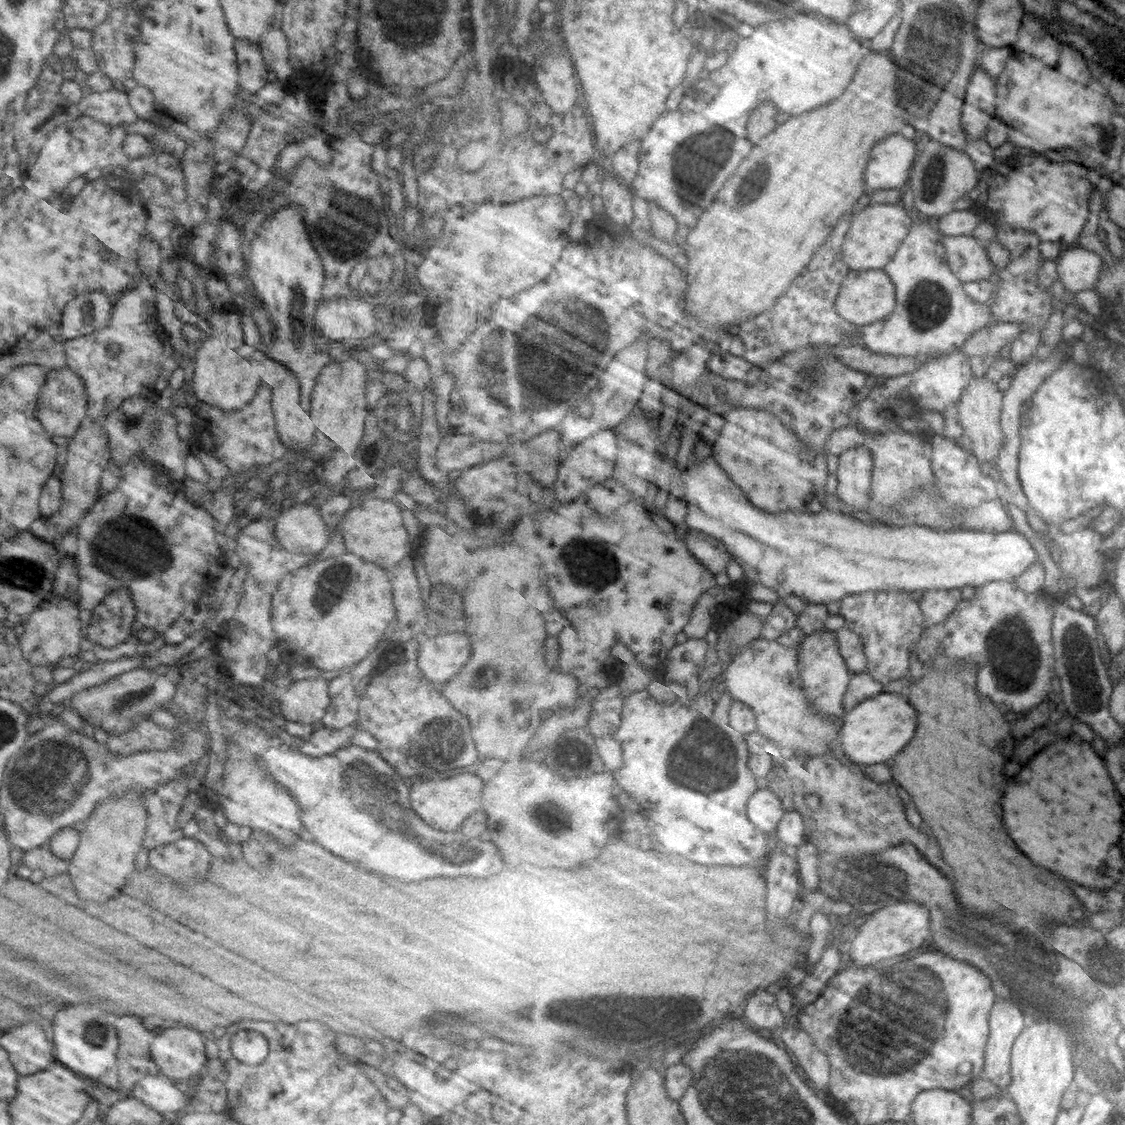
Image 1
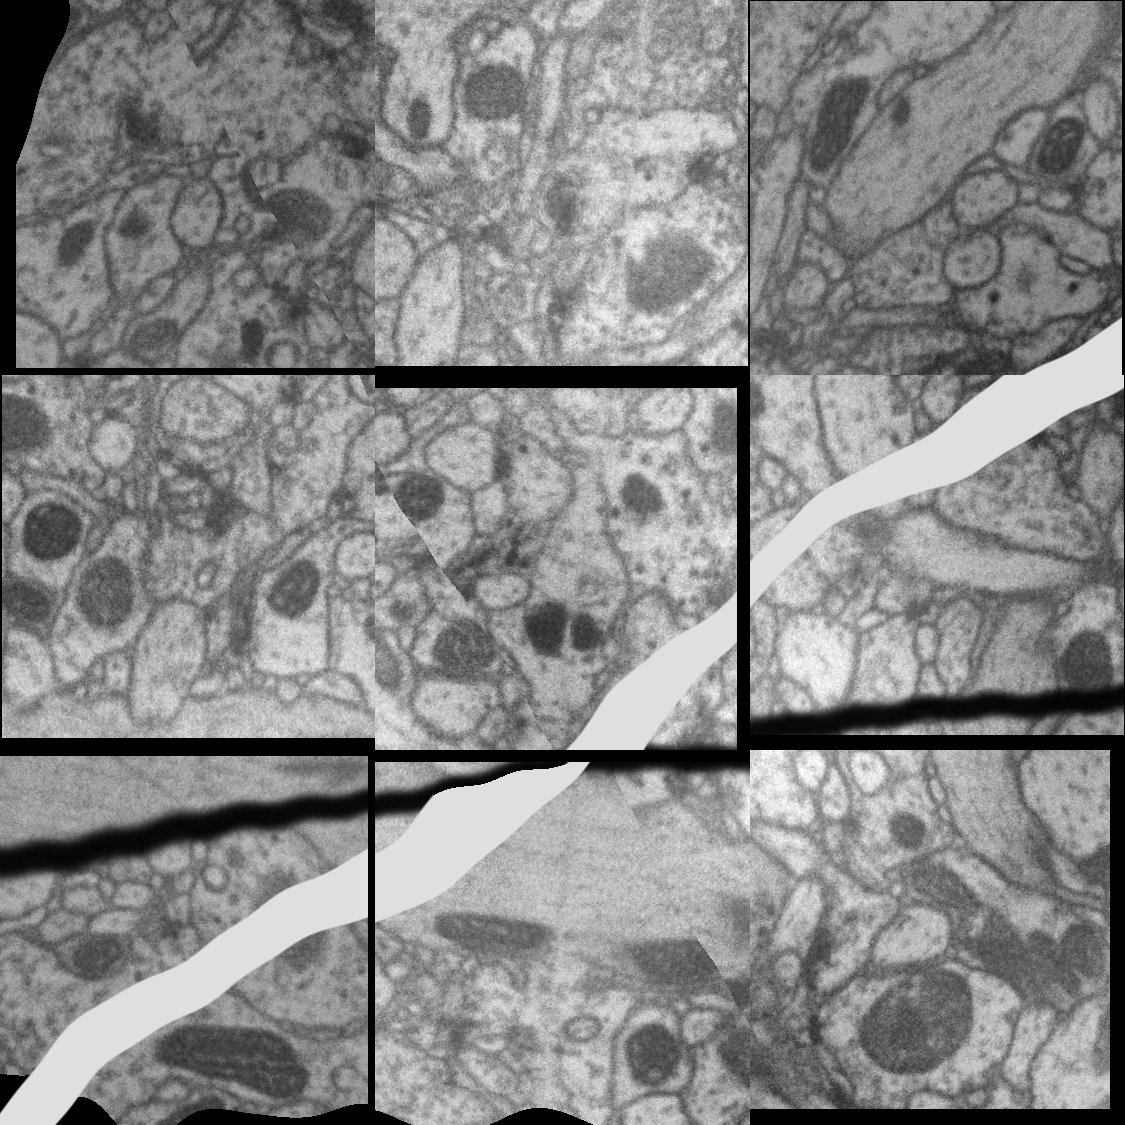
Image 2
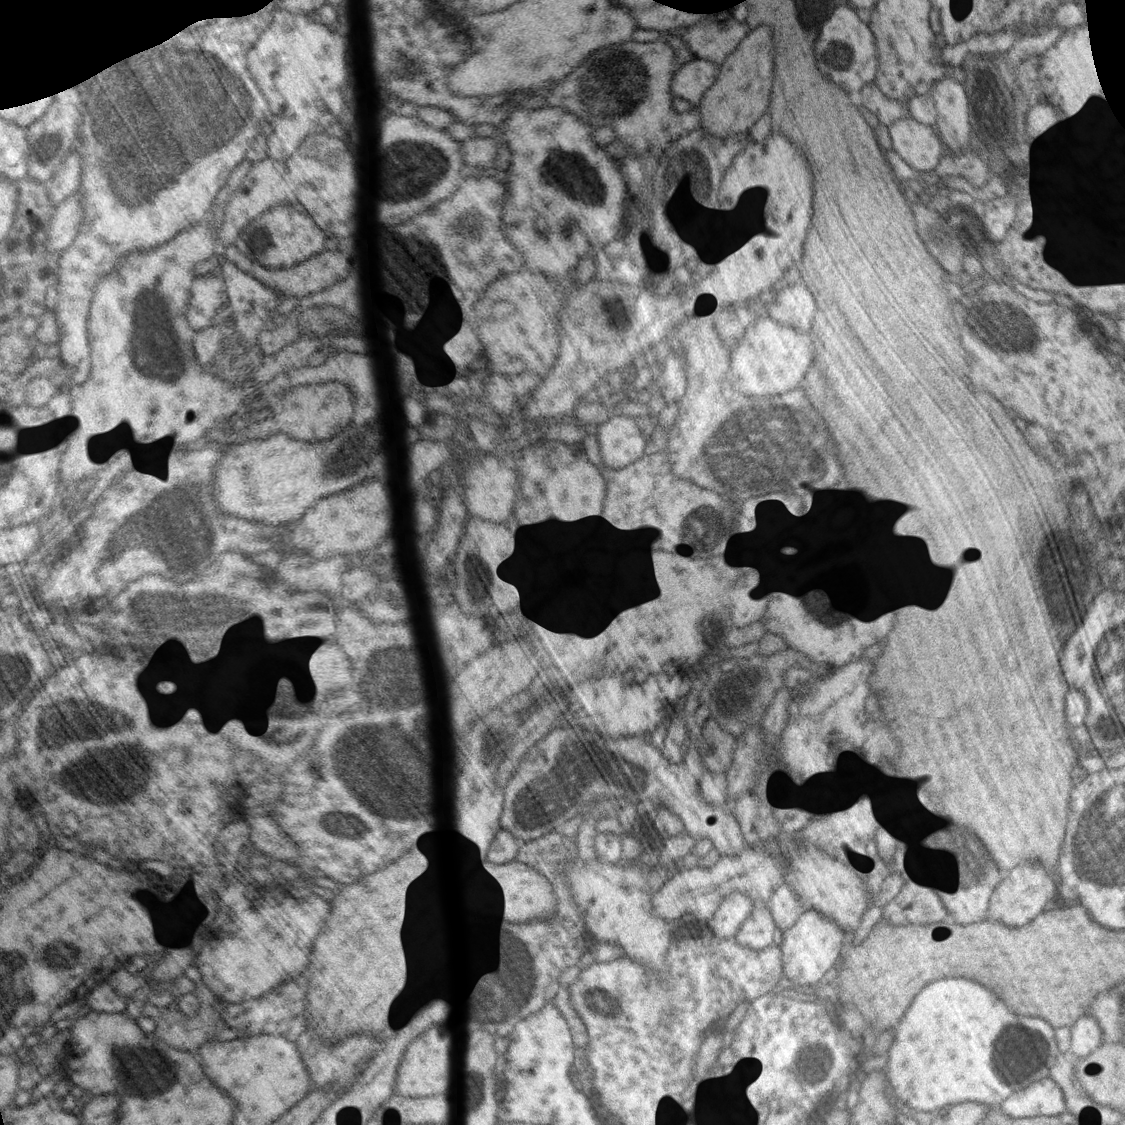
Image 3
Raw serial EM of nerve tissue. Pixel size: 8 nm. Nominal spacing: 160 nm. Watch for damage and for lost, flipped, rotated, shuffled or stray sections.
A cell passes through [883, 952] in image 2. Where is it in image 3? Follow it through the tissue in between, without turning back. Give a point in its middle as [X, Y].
[1018, 900]

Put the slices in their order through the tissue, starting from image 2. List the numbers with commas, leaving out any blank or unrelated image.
2, 1, 3

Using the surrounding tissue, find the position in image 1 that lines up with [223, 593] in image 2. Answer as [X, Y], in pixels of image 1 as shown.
[173, 759]

